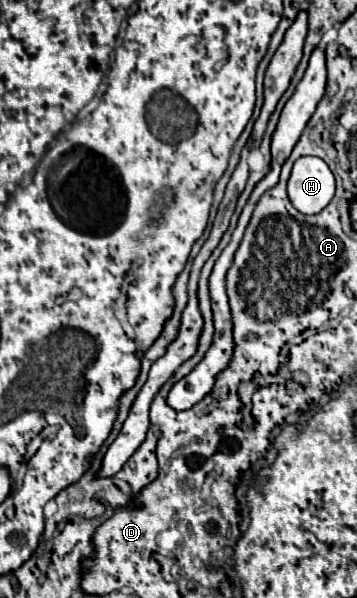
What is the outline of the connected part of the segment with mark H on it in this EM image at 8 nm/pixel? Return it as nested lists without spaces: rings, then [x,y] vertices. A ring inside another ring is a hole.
[[[316,156],[298,158],[288,180],[288,196],[302,214],[322,212],[334,198],[334,174],[328,164]]]

